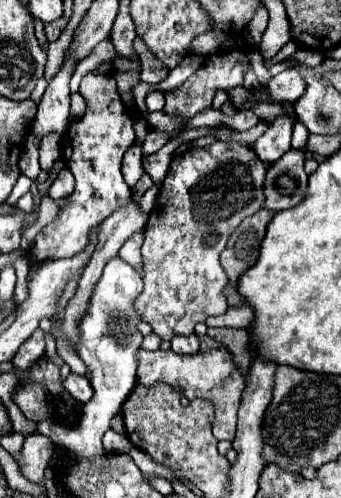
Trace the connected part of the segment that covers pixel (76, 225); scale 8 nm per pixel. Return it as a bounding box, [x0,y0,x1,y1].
[28,72,136,264]

